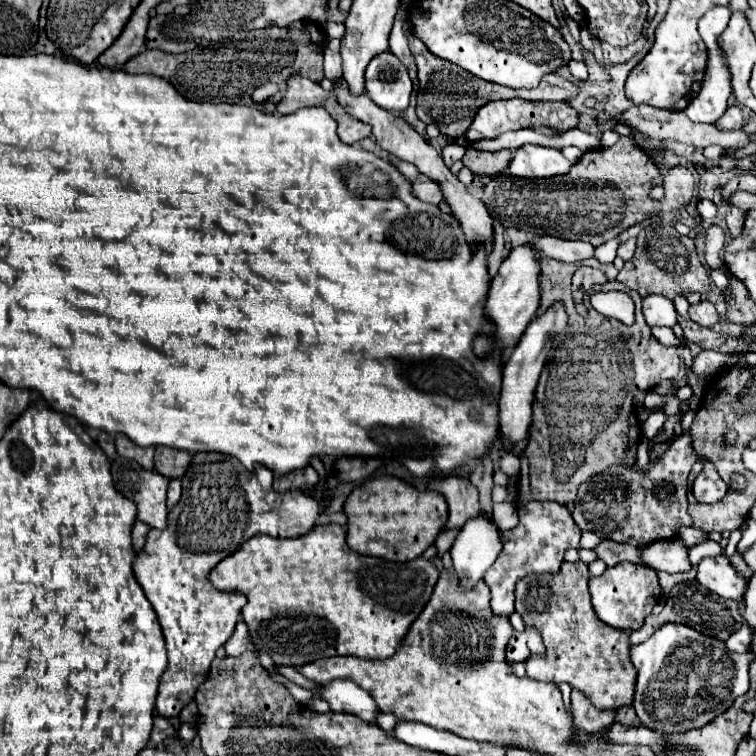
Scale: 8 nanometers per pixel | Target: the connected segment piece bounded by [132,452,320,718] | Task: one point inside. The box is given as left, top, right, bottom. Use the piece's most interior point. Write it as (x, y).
(223, 505)

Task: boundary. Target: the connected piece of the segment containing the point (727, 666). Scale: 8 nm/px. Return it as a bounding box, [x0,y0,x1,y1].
[632,624,750,732]

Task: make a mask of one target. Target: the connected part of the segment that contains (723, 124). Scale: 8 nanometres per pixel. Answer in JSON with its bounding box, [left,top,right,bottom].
[716,106,744,130]

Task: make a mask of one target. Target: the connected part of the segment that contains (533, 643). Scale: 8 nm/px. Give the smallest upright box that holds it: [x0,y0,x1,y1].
[506,628,544,664]

